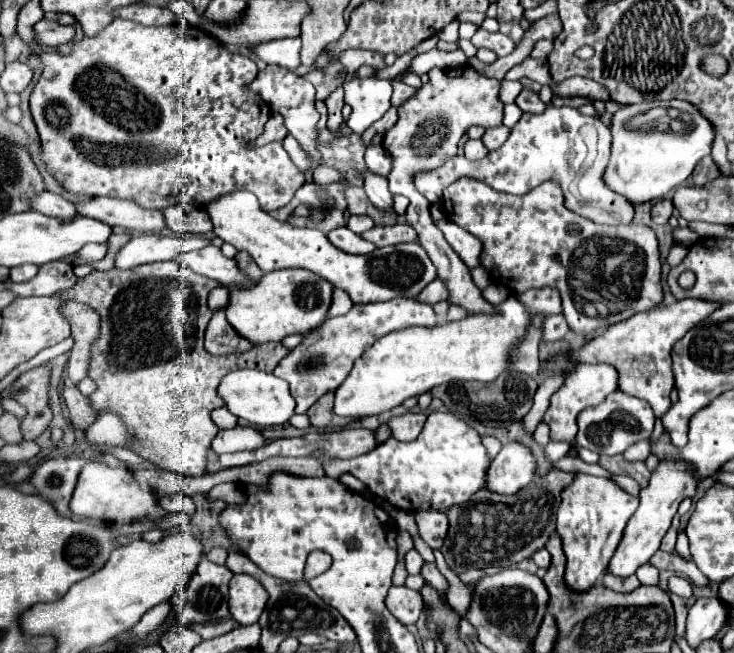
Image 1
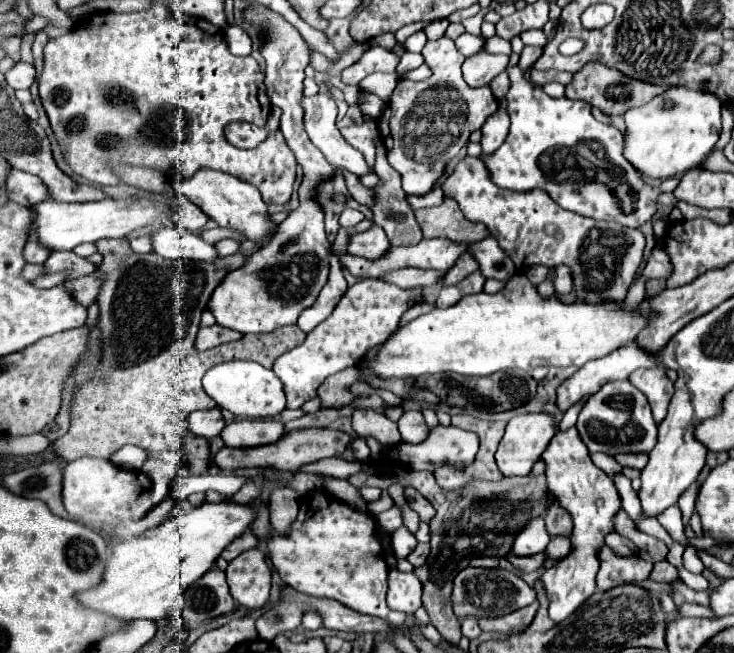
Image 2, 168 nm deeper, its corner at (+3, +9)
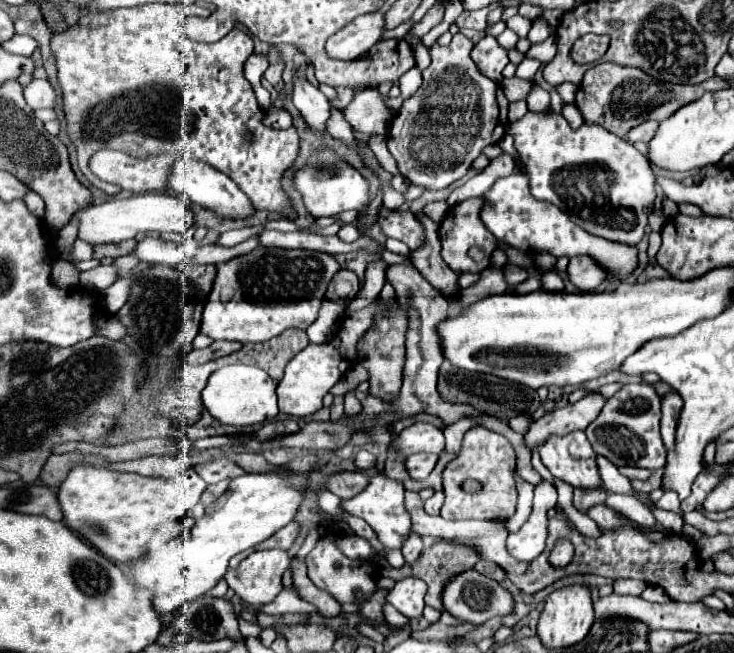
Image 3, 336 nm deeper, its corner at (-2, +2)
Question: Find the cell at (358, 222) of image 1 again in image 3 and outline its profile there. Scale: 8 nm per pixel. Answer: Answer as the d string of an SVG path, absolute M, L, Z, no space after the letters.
M342 225L342 229L338 231L338 237L342 241L346 241L346 243L352 243L352 241L356 241L360 237L360 231L358 231L356 225Z

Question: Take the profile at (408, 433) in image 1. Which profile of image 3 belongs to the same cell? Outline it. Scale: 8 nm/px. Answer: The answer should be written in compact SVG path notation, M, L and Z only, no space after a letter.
M414 423L398 435L396 447L408 455L412 453L440 453L444 449L442 429L430 423Z

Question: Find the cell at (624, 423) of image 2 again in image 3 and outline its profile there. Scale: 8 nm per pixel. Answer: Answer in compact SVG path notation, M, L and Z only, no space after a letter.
M634 383L622 385L622 389L616 391L606 401L606 405L598 413L598 417L586 427L586 437L592 445L592 449L596 451L596 455L606 457L614 465L616 463L630 463L632 467L644 467L644 469L652 469L658 465L658 469L662 469L662 465L666 463L666 447L660 439L660 397L658 397L658 393L650 385L634 385Z

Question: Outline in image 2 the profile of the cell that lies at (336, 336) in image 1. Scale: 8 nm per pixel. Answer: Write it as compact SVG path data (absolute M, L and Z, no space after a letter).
M365 278L349 286L331 316L313 328L301 346L295 346L275 360L273 372L285 386L287 408L301 408L307 400L317 396L317 388L325 378L353 366L369 348L385 342L385 338L389 338L389 334L397 328L401 314L409 306L417 304L421 296L421 288L403 290L377 278Z

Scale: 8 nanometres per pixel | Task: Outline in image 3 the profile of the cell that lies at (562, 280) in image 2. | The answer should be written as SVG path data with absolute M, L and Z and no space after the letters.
M572 257L568 263L568 279L576 289L592 291L606 279L606 275L594 261L590 261L590 257Z

